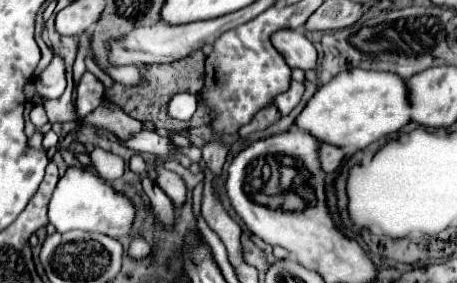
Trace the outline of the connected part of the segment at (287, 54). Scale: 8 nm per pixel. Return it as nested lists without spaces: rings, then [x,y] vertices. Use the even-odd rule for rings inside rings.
[[[277,30],[271,34],[271,44],[291,68],[309,70],[317,64],[317,50],[301,30]]]

